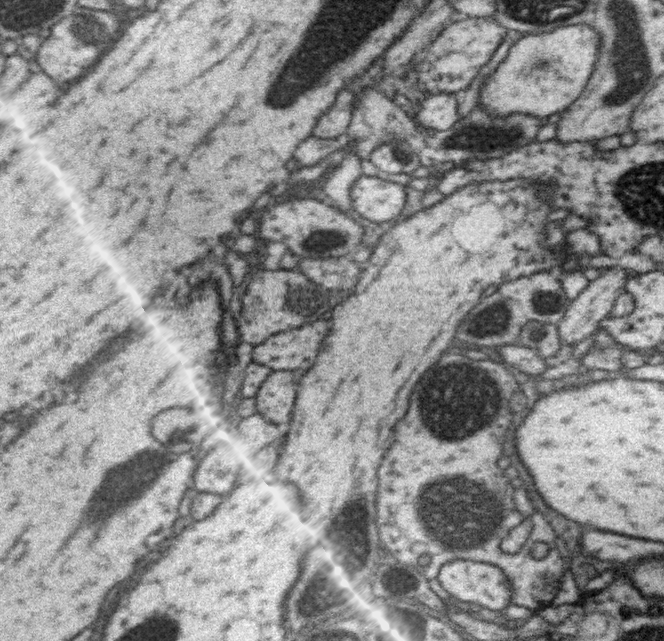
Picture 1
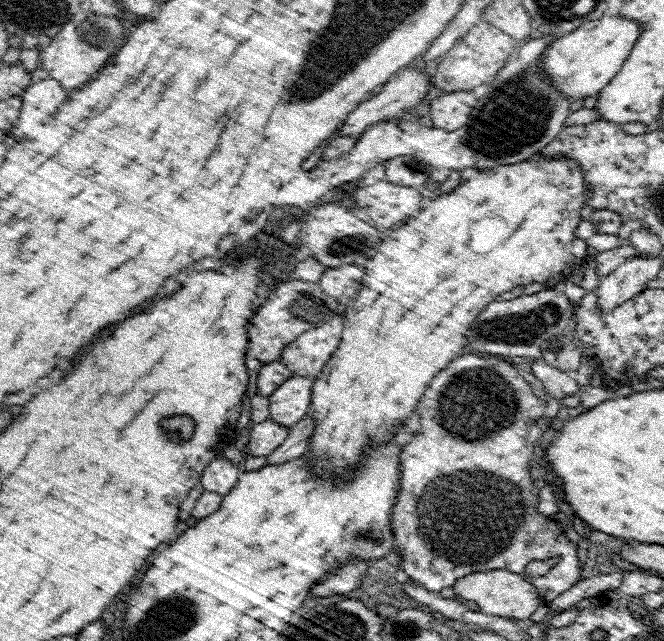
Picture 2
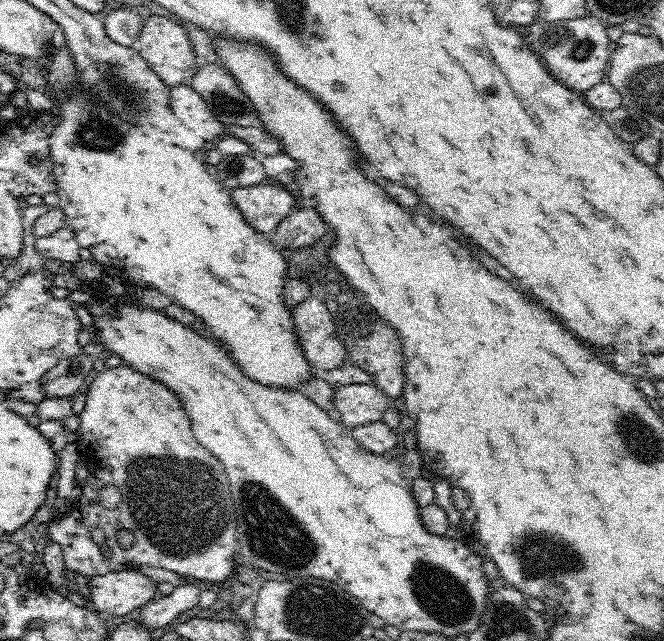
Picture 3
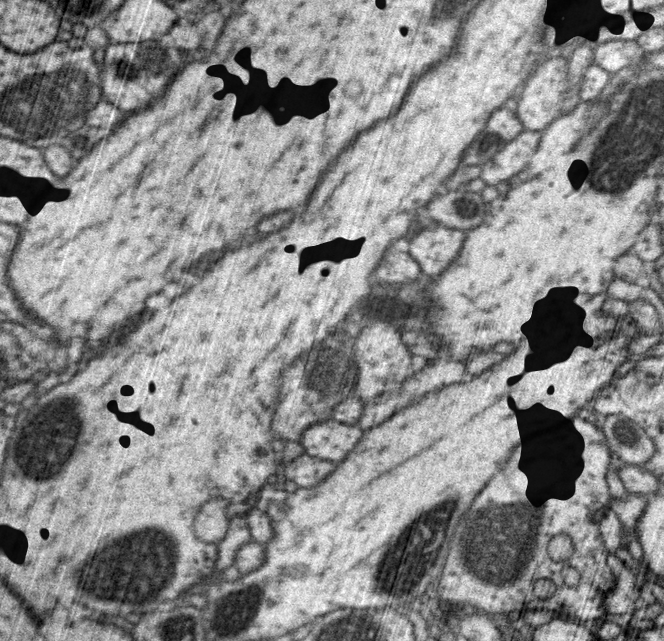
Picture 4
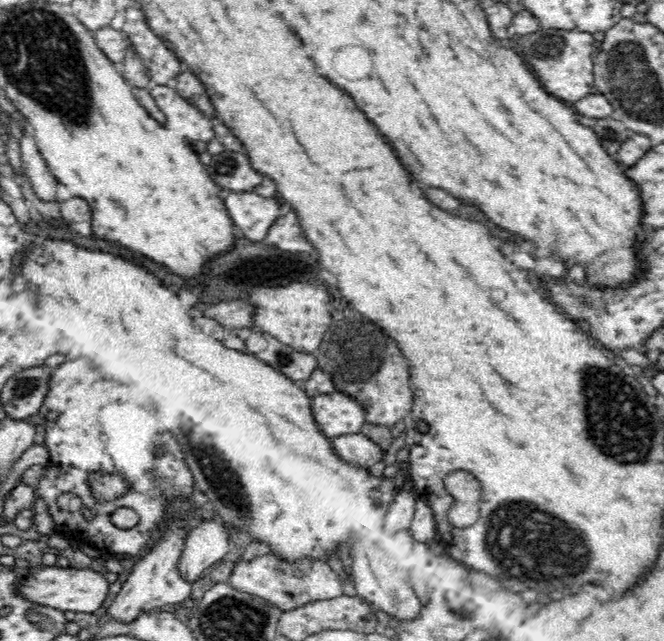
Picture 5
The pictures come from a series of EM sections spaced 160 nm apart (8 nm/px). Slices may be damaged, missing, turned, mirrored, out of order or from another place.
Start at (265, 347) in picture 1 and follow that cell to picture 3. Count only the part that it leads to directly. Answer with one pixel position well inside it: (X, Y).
(312, 324)

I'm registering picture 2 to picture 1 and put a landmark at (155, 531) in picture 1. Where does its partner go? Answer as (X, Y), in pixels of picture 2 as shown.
(151, 526)

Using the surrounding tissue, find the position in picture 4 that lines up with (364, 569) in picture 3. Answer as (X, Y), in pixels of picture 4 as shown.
(300, 601)

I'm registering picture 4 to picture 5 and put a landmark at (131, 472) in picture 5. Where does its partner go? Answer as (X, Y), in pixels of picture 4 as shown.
(532, 524)

